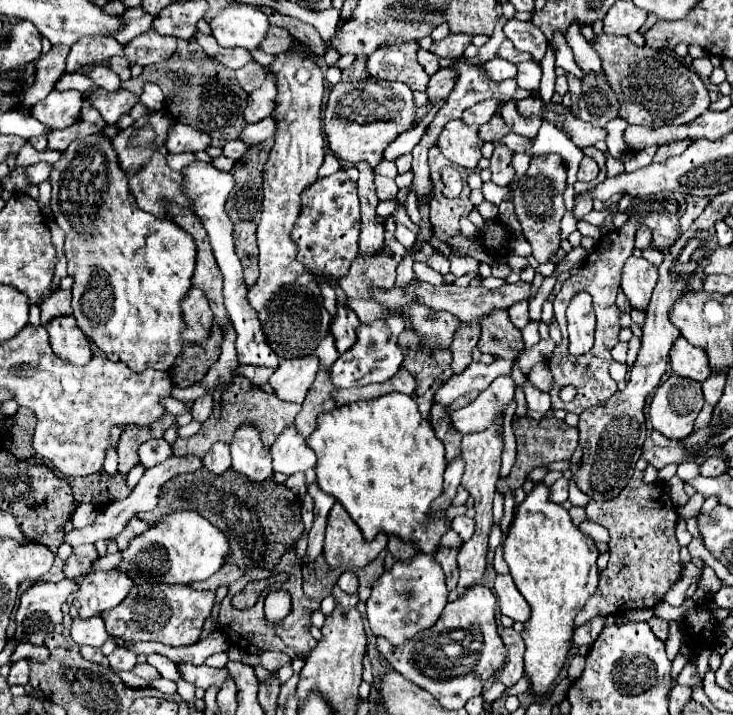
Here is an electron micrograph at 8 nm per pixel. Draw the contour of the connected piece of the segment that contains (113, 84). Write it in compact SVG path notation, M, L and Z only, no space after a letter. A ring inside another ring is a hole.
M96 64L92 68L86 70L86 76L100 88L112 92L112 90L118 90L120 88L120 78L108 68L108 66L102 66L102 64Z

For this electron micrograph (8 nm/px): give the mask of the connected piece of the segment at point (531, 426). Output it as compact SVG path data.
M522 416L512 422L512 428L514 428L516 442L518 442L518 456L516 456L516 462L514 462L510 474L504 480L500 478L496 484L498 492L502 492L502 494L506 494L510 490L518 490L534 468L546 466L556 460L570 460L578 446L578 428L570 428L564 420L558 420L554 416L544 416L542 420L532 420L532 418Z

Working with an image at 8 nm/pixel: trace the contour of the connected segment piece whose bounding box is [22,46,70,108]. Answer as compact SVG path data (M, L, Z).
M52 46L50 52L42 54L34 64L36 64L36 82L34 86L28 86L22 90L22 107L30 108L34 106L42 96L46 96L58 78L66 72L66 56L68 56L68 46Z

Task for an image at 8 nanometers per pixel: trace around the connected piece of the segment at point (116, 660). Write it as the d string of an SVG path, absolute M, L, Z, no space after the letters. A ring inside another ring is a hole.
M116 648L110 656L110 668L114 672L120 672L120 670L132 670L136 666L136 654L126 650L126 648Z

